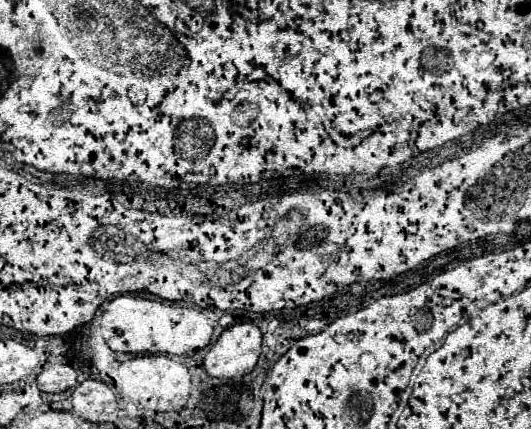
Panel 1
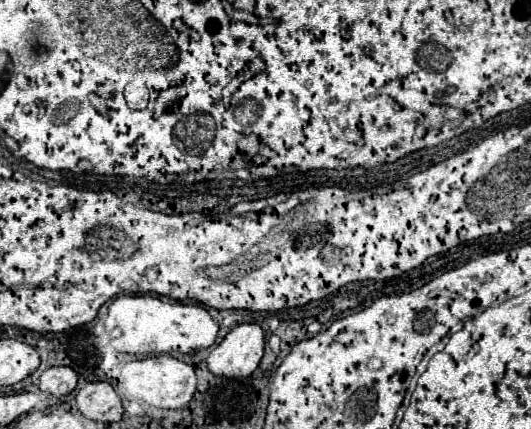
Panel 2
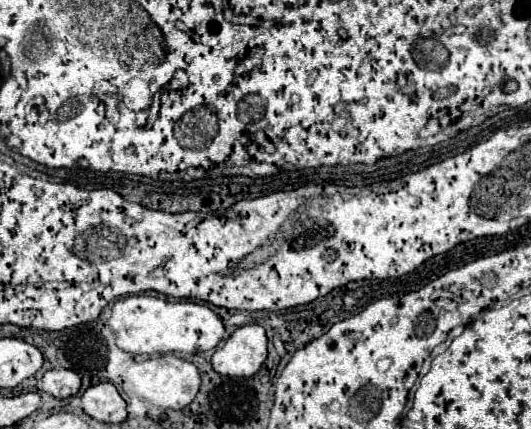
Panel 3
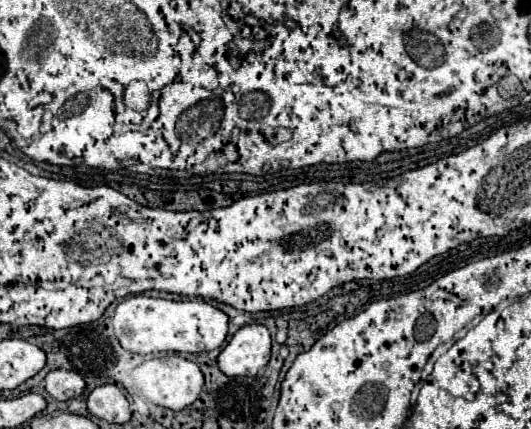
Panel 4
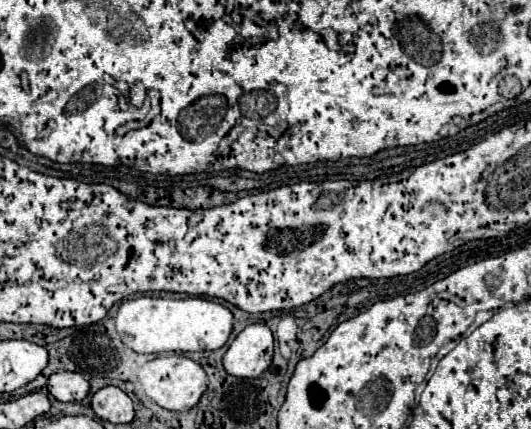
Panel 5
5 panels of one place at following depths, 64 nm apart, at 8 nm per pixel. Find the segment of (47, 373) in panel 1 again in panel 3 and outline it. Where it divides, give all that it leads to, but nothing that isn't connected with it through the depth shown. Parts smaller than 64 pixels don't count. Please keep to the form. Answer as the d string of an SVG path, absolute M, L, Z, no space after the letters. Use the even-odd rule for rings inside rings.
M54 368L48 370L42 378L42 390L52 394L58 400L76 396L78 390L82 386L80 376L74 370L66 370L66 368Z

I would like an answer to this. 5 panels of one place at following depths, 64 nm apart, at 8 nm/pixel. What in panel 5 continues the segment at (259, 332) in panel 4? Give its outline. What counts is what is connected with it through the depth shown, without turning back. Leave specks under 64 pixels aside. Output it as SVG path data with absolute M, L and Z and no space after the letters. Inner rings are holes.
M266 324L246 326L226 350L222 362L228 374L238 378L258 378L274 354L274 336Z

